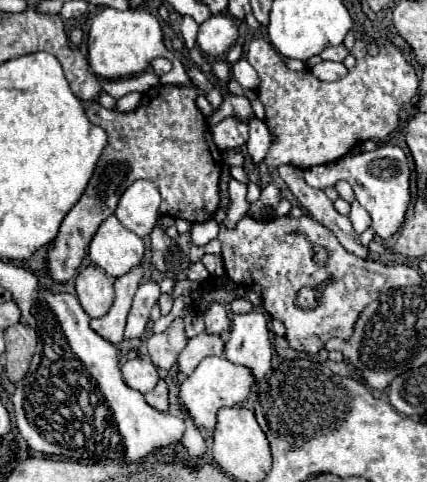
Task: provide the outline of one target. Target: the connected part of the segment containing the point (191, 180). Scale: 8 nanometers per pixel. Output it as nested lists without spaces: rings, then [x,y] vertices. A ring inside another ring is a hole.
[[[159,84],[145,92],[141,104],[129,114],[107,110],[97,100],[85,108],[87,118],[107,130],[109,146],[103,150],[87,190],[63,218],[59,234],[47,252],[45,272],[53,282],[67,284],[77,276],[97,228],[115,212],[121,194],[129,186],[129,178],[131,184],[139,178],[147,178],[157,184],[163,198],[161,214],[185,218],[189,222],[205,222],[213,218],[213,212],[219,206],[219,176],[223,158],[211,138],[207,118],[195,104],[197,94],[201,94],[201,90],[195,86],[185,88]]]

